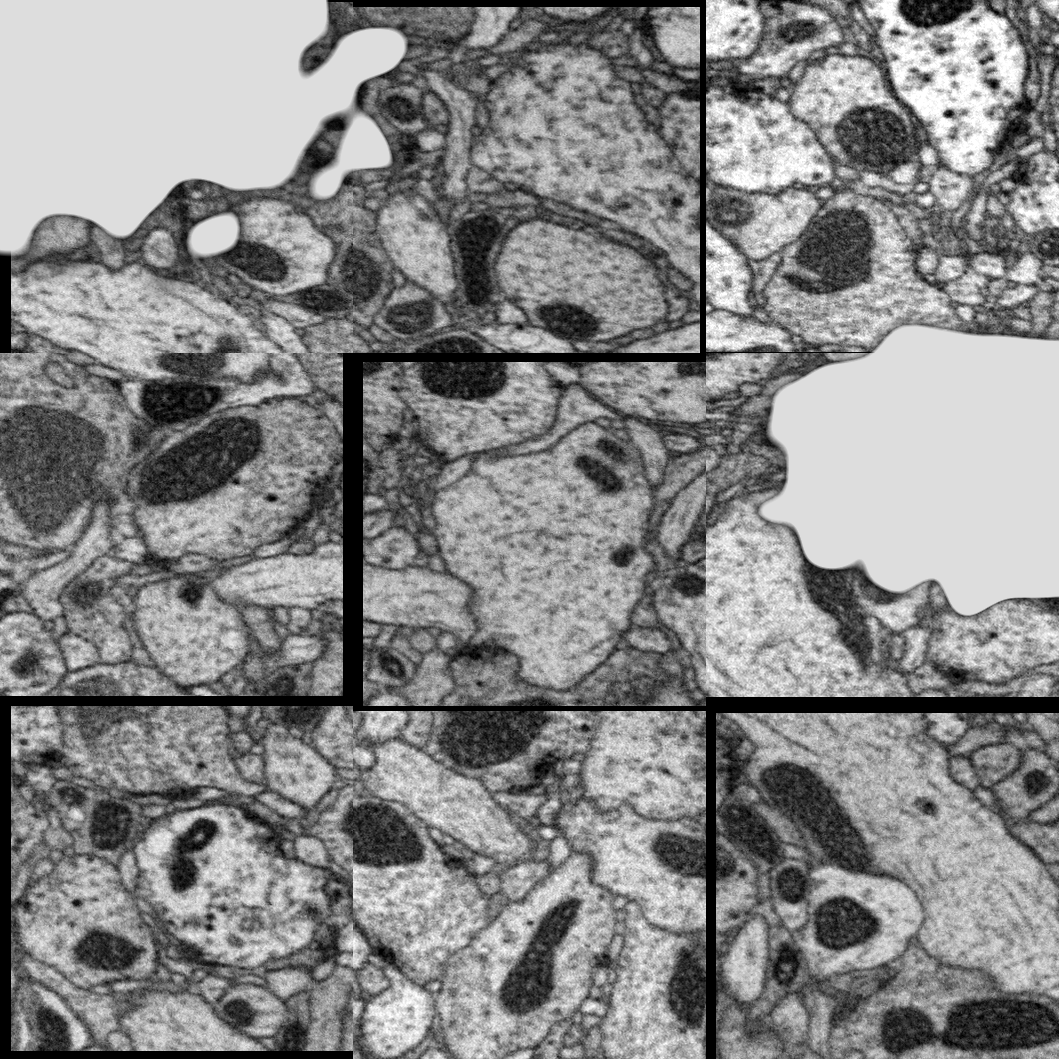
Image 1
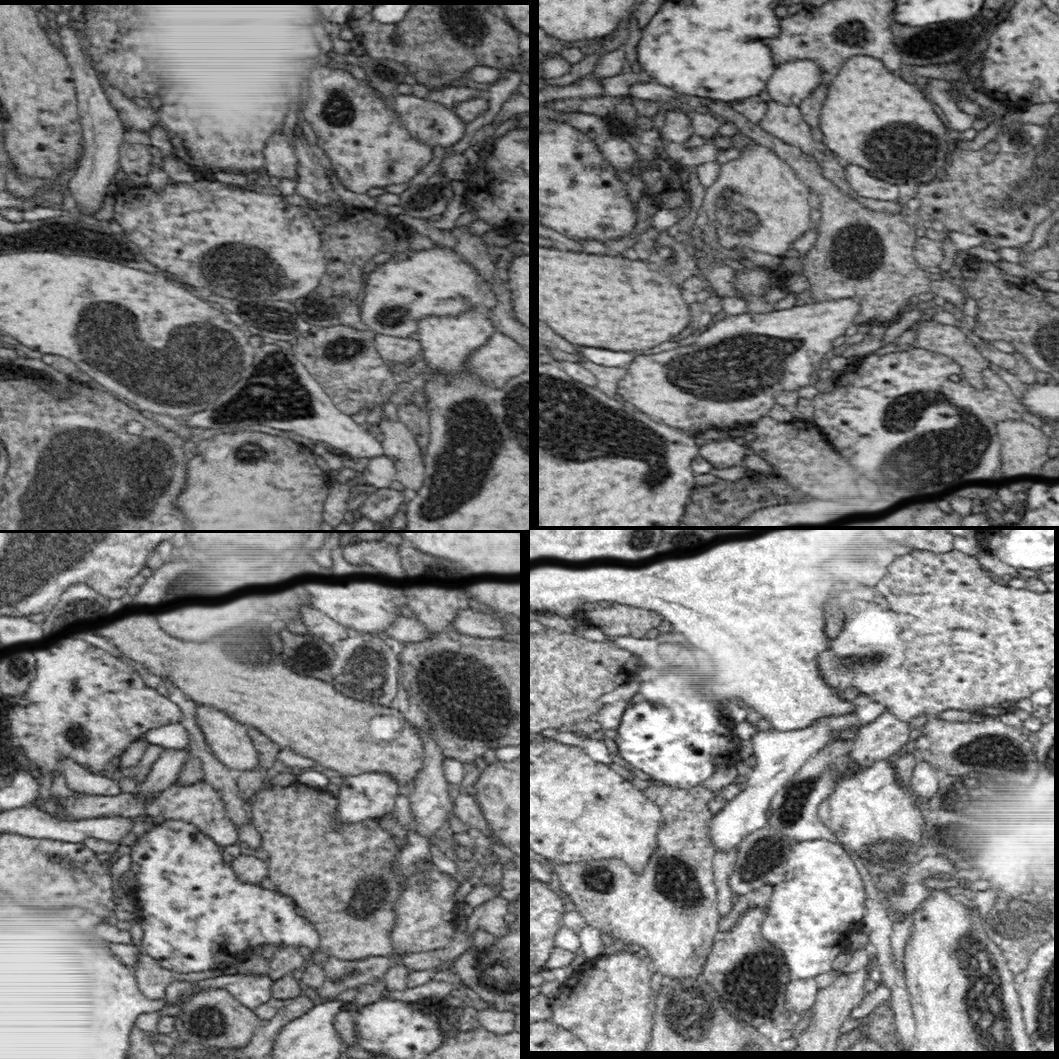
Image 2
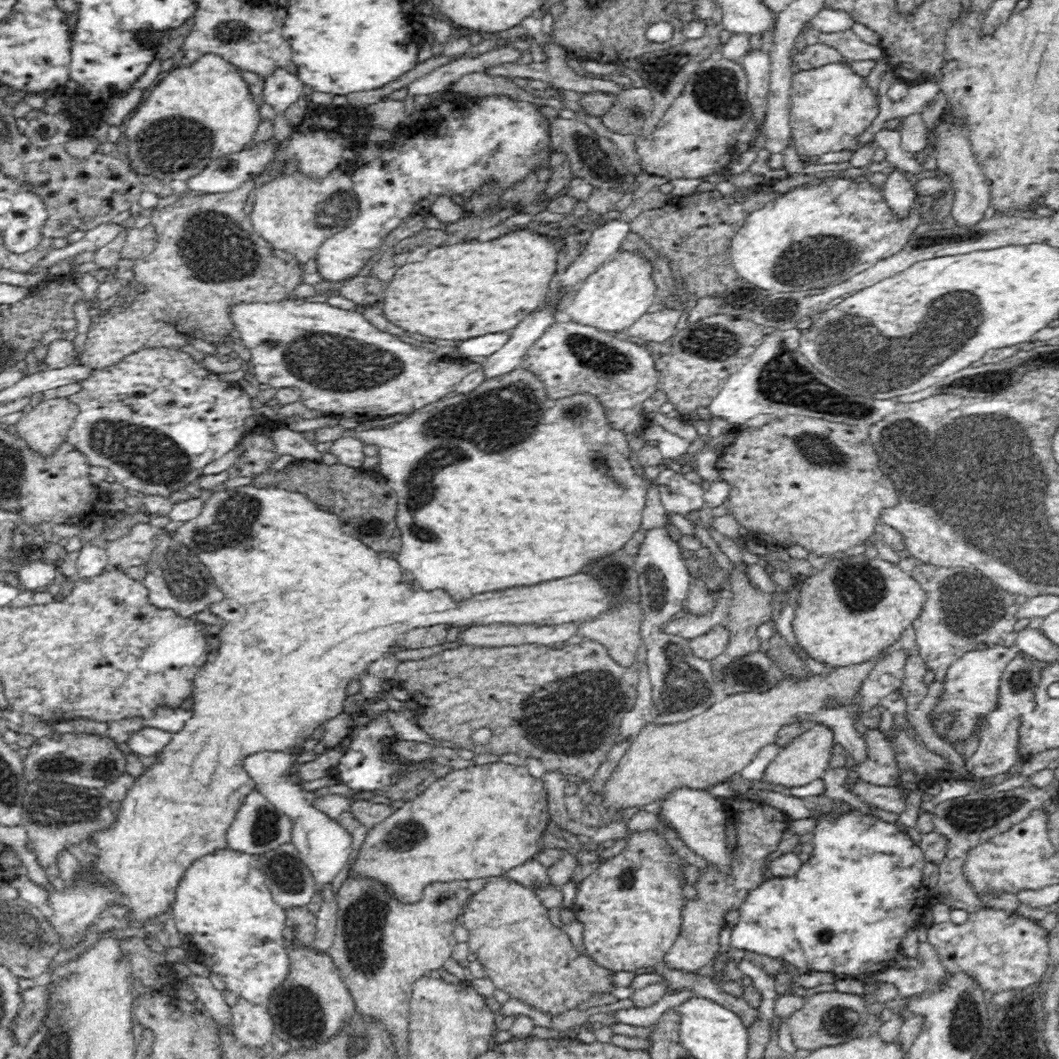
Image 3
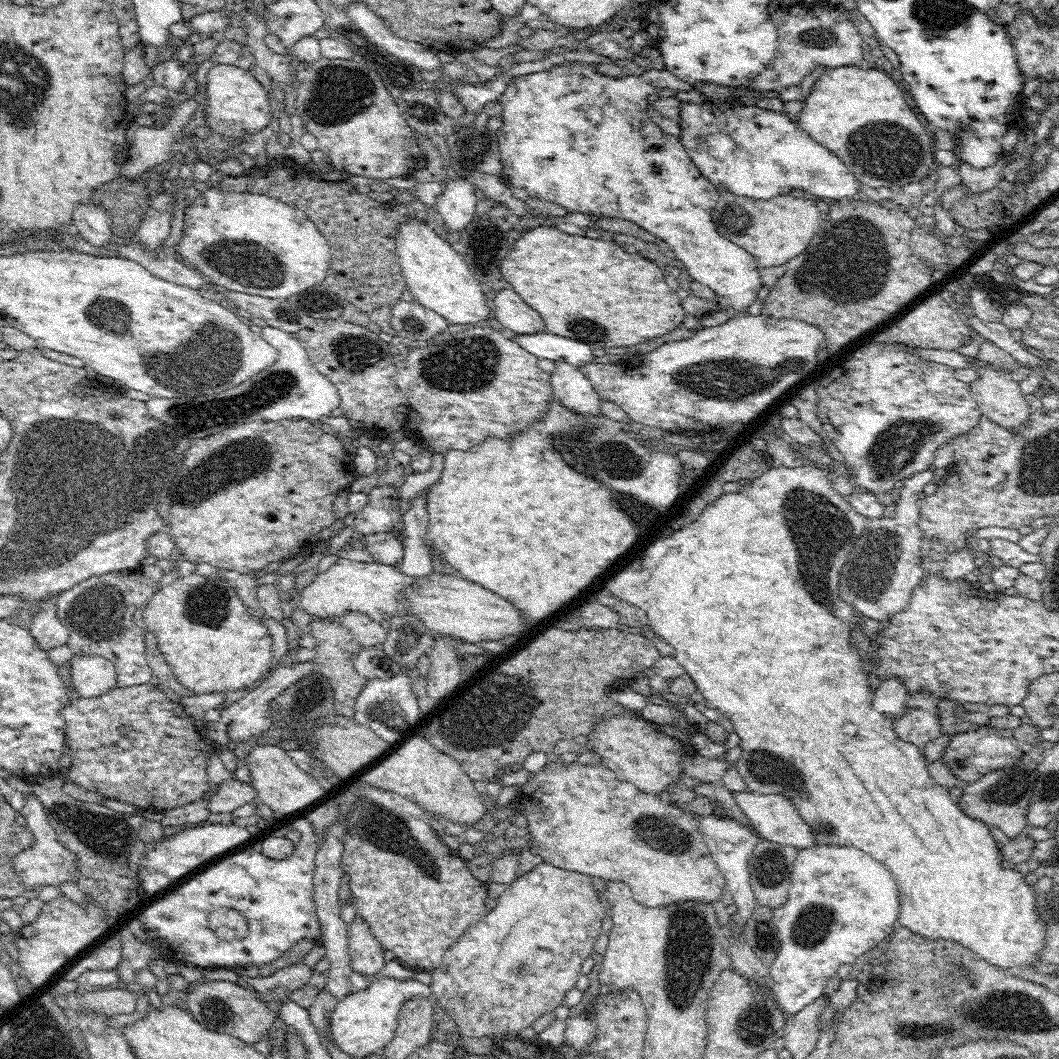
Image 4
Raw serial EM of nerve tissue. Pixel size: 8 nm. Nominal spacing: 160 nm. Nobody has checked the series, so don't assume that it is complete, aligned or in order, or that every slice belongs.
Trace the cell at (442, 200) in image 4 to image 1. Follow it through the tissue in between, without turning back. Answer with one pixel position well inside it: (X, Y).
(456, 163)

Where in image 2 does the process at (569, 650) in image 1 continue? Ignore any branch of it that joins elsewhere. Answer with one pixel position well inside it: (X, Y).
(567, 495)

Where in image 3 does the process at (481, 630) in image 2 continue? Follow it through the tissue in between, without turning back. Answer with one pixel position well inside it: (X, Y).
(510, 635)

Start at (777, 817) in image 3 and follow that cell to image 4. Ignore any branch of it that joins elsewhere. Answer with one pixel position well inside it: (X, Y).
(368, 955)

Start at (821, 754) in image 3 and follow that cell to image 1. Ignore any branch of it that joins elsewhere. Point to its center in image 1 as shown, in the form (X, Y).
(295, 769)

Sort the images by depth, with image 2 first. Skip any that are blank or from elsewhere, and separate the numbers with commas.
2, 3, 4, 1

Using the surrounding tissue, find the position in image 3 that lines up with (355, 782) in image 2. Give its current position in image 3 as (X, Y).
(691, 788)

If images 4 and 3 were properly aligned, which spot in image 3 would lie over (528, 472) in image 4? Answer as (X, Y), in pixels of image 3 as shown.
(538, 462)

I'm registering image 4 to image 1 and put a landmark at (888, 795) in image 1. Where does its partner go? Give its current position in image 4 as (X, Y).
(874, 784)

